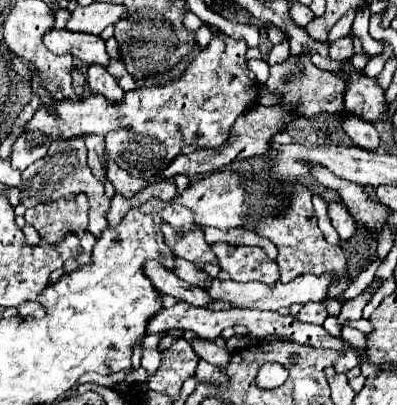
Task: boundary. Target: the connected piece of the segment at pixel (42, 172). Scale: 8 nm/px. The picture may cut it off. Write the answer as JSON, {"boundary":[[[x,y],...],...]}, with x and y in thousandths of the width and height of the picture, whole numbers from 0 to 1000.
{"boundary":[[[184,336],[184,341],[169,341],[169,346],[154,346],[154,351],[134,351],[118,370],[118,385],[93,395],[88,405],[78,405],[73,415],[58,420],[58,449],[48,459],[53,469],[53,499],[78,514],[88,504],[103,504],[103,499],[134,499],[144,489],[169,489],[179,479],[194,479],[194,474],[214,474],[224,484],[224,573],[234,583],[254,583],[259,563],[270,558],[270,543],[264,543],[264,528],[270,528],[270,514],[275,514],[275,489],[264,489],[259,479],[259,449],[249,449],[224,405],[219,405],[219,365],[214,365],[214,341],[204,336]]]}

